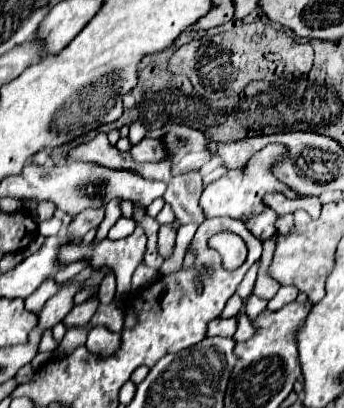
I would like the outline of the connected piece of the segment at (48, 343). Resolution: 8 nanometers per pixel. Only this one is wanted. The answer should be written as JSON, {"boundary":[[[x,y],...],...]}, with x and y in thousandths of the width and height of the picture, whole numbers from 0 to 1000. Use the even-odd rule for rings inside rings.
{"boundary":[[[131,809],[122,819],[116,843],[110,848],[113,863],[157,863],[169,853],[169,838],[151,828],[151,809]]]}

